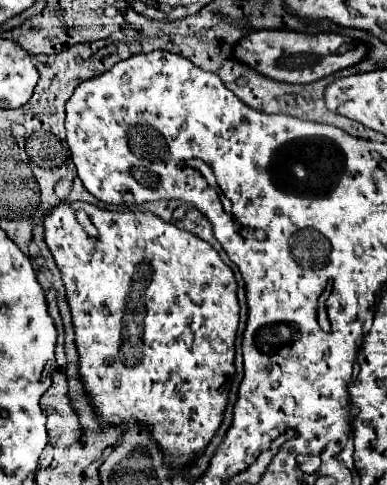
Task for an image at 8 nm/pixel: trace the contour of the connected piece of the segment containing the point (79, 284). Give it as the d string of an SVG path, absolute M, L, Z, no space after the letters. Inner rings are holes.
M60 203L44 217L44 239L52 251L52 257L62 273L62 281L66 287L66 299L72 309L72 323L76 329L76 345L80 353L80 377L84 381L86 391L92 395L92 405L96 413L106 423L122 423L128 419L138 419L152 429L152 439L164 449L164 459L174 463L176 467L188 465L212 439L214 431L222 423L222 413L226 407L226 389L224 381L234 375L234 339L238 329L238 299L236 299L236 279L230 267L220 259L212 245L202 241L200 237L180 231L176 225L162 221L152 213L130 213L130 211L106 211L98 209L90 203ZM78 211L86 211L92 225L96 227L96 235L90 235L76 219Z

